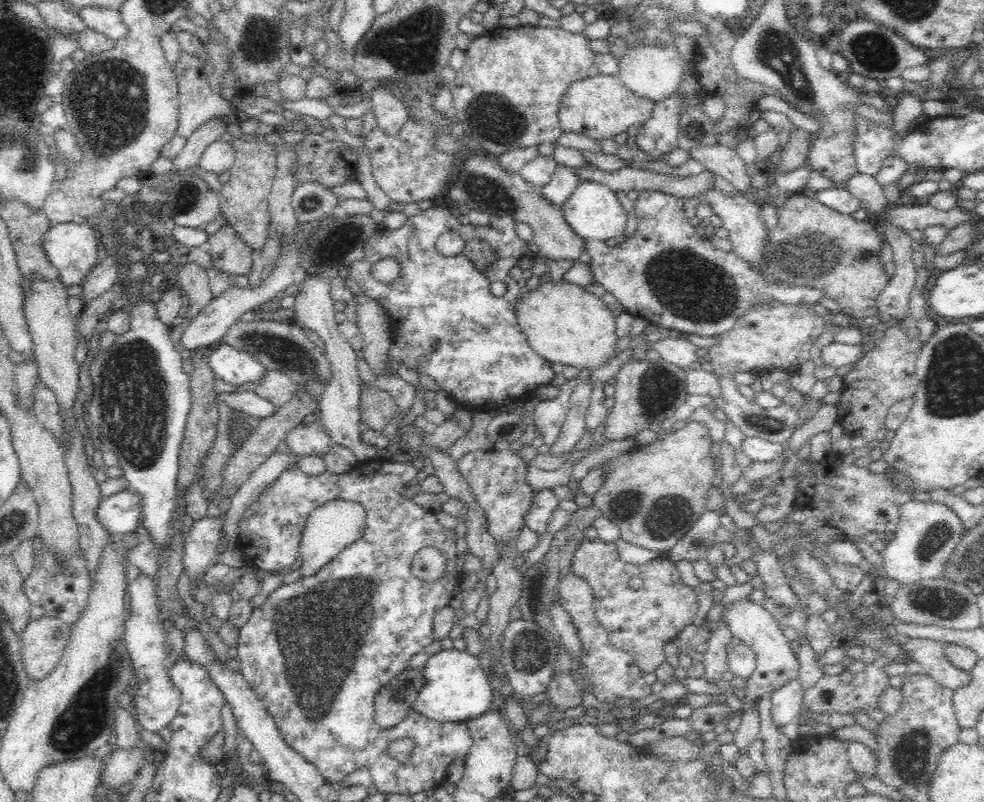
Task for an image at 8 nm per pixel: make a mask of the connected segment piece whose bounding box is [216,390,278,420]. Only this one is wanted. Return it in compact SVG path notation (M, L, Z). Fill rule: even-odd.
M244 390L234 392L234 394L218 394L216 404L220 406L220 402L224 402L234 412L240 412L240 414L246 414L246 416L258 418L258 420L266 420L278 410L272 404L264 402L256 392L244 392Z

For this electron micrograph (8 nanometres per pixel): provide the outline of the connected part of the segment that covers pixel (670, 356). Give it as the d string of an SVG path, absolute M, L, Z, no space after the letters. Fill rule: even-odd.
M664 338L656 344L648 344L648 350L656 350L662 360L676 364L686 372L698 366L696 360L700 356L700 350L688 338Z

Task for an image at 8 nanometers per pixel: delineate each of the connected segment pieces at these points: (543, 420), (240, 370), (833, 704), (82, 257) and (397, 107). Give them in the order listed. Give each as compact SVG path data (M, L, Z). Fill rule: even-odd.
M574 378L574 380L568 380L566 384L560 386L560 394L558 398L554 400L540 400L538 408L534 410L534 426L542 432L544 436L544 444L552 446L554 440L558 438L566 418L568 418L568 410L570 410L570 398L572 398L572 392L576 390L576 386L580 384L582 380Z
M222 342L212 348L208 362L218 378L234 386L244 386L246 382L258 384L266 372L264 364L258 362L258 358L250 358L246 352L240 352Z
M876 658L872 664L866 666L864 672L856 674L848 684L840 682L840 676L822 676L816 686L812 686L808 692L804 692L804 700L802 700L802 708L812 710L812 714L854 714L856 710L864 710L868 714L870 708L880 708L880 696L884 694L884 690L890 688L890 676L886 674L886 666L890 662L886 658Z
M66 222L66 224L56 224L52 226L44 240L42 240L42 248L44 248L44 254L50 262L52 268L56 268L58 276L60 276L60 282L64 288L72 288L72 286L82 286L84 280L90 276L90 272L98 266L100 262L100 254L98 254L98 248L100 248L100 234L96 230L90 228L90 224L72 224L72 222Z
M372 84L368 88L368 96L372 98L372 112L376 116L378 126L392 138L398 138L400 130L404 128L406 120L408 120L408 110L402 104L402 100L398 100L388 88L384 88L382 84Z

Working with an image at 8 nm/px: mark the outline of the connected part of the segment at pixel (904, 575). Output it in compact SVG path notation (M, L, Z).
M910 500L900 508L900 522L894 534L894 540L882 552L884 572L888 578L900 582L900 586L916 584L922 580L938 580L944 574L944 566L962 542L962 536L968 530L962 526L960 516L954 510L940 502L918 502Z

